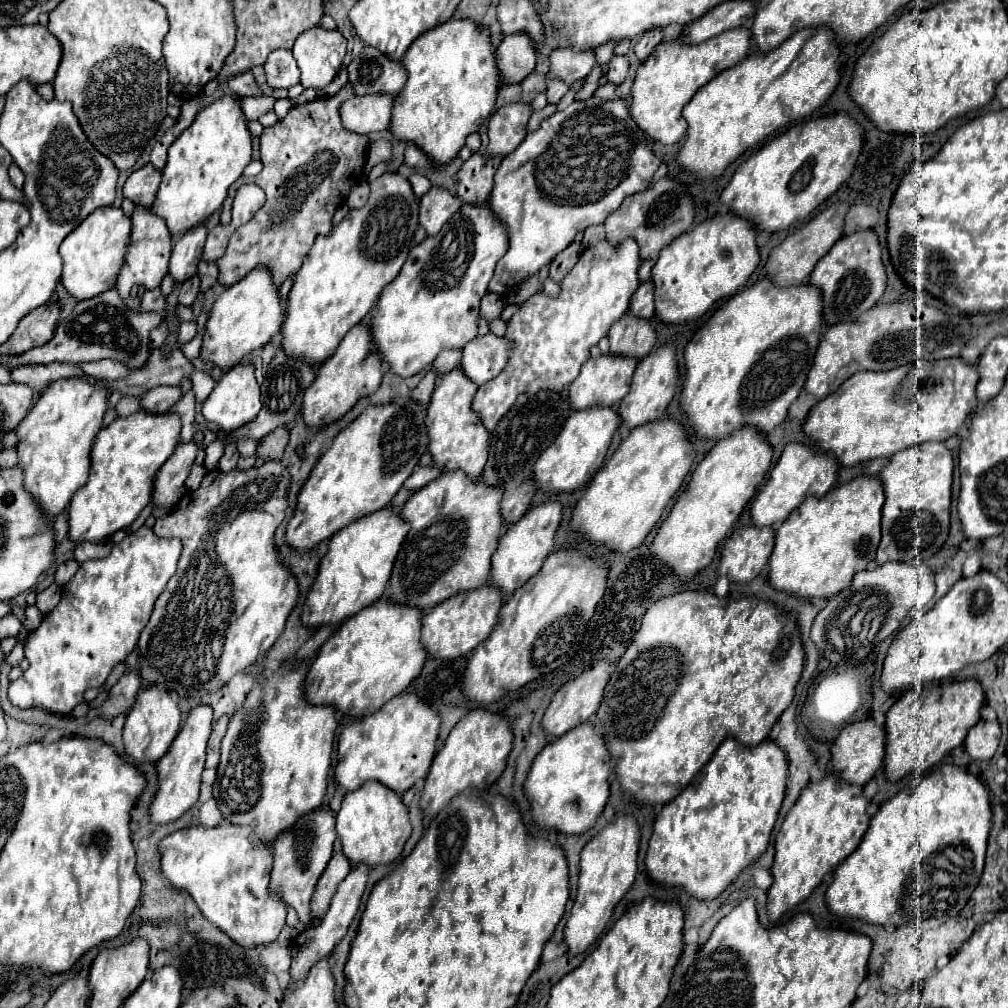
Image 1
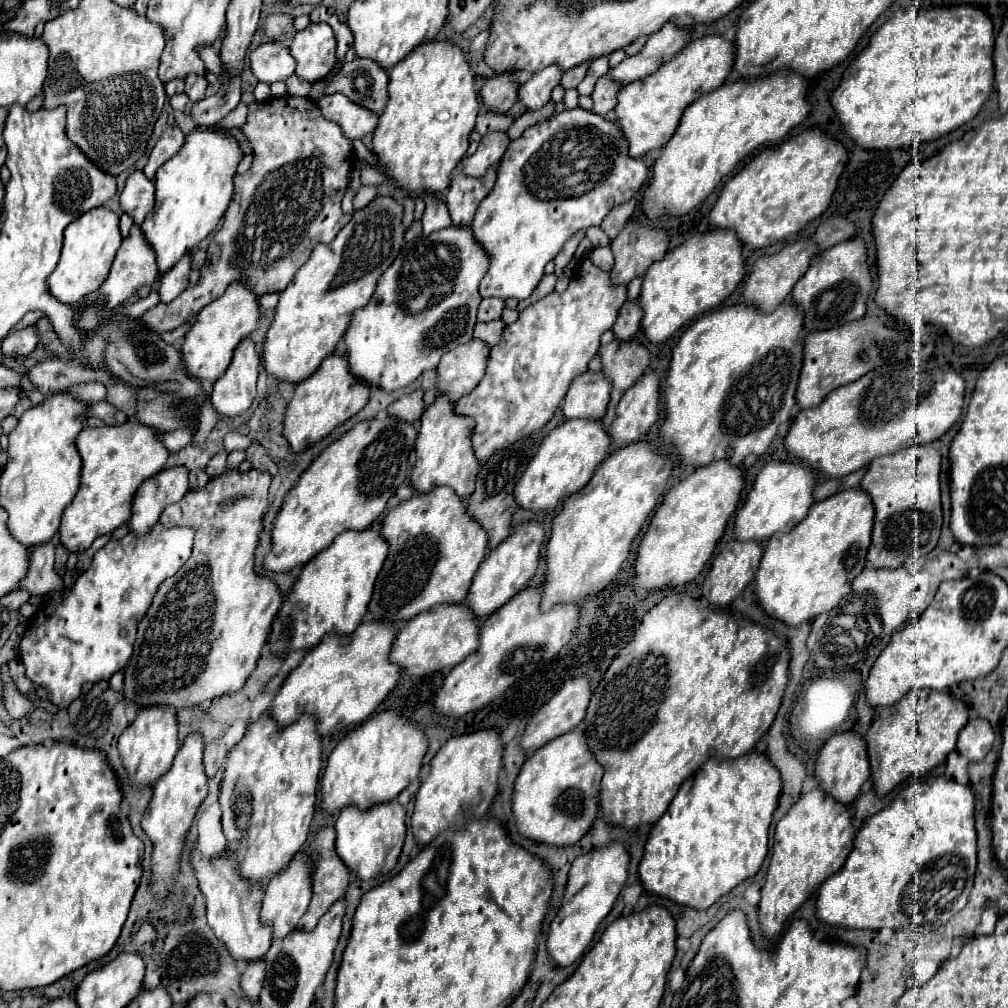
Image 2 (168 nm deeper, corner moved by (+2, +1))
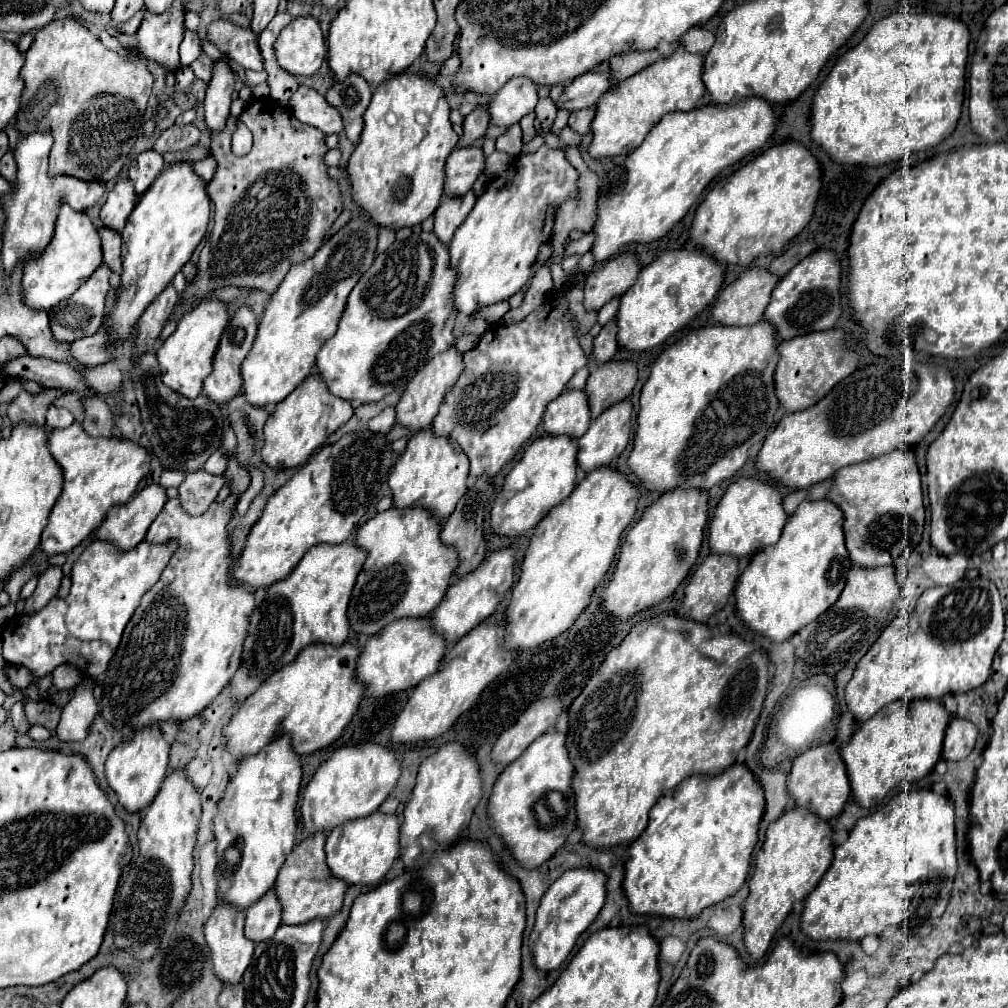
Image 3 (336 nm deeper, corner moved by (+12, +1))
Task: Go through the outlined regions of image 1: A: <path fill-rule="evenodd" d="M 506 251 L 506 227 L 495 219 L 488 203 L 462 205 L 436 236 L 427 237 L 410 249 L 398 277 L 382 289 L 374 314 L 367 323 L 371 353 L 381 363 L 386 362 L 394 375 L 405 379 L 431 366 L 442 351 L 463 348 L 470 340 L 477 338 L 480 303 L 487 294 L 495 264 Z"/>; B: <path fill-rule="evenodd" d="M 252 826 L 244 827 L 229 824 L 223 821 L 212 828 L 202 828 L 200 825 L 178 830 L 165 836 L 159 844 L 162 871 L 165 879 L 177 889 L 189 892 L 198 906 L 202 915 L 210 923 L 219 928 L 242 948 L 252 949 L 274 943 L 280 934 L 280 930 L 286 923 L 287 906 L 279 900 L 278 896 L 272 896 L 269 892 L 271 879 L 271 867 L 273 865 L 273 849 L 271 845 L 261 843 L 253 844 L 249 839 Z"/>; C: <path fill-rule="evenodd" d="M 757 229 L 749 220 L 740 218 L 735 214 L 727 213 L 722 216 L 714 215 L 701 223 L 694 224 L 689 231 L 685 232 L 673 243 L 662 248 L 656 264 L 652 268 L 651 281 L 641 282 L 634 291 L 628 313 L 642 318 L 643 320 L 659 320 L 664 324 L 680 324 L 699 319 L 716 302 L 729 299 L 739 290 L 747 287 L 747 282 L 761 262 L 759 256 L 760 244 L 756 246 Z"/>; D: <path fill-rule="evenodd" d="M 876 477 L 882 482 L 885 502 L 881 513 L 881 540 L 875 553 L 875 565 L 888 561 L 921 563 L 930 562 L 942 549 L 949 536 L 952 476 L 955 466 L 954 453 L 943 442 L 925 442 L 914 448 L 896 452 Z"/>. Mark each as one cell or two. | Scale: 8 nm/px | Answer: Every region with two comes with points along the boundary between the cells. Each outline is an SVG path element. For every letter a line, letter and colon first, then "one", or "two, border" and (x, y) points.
A: one
B: one
C: two, border (651, 280), (653, 285), (654, 316), (656, 319)
D: one

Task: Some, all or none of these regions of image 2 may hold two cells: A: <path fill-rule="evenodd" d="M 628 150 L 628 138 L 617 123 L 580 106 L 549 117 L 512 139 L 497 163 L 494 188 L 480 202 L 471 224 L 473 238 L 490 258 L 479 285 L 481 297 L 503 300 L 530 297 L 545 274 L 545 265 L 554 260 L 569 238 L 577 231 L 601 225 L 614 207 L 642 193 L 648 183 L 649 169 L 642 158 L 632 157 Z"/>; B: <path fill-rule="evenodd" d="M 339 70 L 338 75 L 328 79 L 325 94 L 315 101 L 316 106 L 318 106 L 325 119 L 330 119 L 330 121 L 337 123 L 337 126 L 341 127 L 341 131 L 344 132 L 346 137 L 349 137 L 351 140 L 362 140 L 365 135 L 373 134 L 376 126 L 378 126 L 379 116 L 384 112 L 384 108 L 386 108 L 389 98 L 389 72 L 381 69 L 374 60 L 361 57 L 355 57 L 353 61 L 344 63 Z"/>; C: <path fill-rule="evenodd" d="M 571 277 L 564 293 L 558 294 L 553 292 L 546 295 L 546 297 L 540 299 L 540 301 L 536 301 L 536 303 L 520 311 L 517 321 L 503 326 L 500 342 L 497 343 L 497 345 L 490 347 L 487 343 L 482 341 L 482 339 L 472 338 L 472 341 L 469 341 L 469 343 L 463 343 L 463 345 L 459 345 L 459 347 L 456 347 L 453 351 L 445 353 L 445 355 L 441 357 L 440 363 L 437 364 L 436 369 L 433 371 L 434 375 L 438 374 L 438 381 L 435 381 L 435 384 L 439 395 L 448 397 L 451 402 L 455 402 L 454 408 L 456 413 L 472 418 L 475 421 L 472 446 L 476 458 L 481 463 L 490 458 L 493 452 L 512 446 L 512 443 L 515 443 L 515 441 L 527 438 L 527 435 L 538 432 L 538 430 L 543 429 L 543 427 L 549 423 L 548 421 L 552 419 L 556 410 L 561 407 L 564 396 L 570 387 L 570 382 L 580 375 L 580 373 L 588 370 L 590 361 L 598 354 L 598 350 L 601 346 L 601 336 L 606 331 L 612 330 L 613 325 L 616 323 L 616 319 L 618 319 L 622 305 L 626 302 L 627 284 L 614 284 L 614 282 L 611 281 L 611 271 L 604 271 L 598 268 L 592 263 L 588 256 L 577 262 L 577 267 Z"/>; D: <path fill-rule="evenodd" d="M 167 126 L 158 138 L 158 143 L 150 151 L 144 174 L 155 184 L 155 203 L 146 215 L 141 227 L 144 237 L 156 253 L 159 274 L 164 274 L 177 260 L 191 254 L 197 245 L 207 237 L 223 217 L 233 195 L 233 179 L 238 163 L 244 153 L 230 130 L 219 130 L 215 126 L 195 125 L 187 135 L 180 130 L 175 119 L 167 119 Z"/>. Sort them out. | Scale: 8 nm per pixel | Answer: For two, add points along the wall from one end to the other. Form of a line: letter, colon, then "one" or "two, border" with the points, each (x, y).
A: one
B: two, border (325, 94), (339, 92), (350, 100), (365, 106), (378, 116)
C: two, border (491, 347), (483, 377), (472, 390), (469, 390), (454, 401)
D: two, border (185, 135), (177, 151), (157, 169), (153, 179)

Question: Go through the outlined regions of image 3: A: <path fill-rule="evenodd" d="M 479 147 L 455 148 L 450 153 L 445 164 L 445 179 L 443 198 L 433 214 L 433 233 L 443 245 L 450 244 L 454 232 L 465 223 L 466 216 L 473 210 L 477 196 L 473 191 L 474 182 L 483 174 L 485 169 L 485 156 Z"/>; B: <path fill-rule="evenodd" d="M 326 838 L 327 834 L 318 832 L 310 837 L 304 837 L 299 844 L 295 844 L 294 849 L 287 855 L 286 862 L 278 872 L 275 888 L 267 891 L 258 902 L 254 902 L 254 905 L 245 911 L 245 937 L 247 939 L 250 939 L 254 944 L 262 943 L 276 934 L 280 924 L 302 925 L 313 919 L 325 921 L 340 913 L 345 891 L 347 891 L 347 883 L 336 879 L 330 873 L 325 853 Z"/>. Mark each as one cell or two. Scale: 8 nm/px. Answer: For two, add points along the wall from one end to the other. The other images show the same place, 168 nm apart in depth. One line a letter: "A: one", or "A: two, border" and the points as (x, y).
A: two, border (472, 190), (470, 189), (461, 196), (443, 195)
B: two, border (275, 888), (277, 900), (281, 905), (280, 920), (282, 923)

